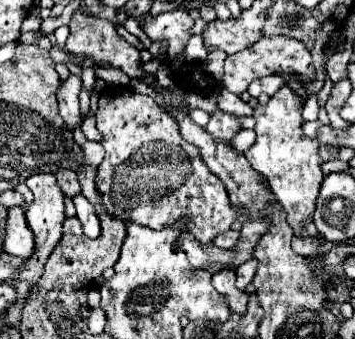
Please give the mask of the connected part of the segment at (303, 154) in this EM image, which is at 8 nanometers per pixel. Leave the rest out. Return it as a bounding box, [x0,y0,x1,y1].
[245,87,323,237]

